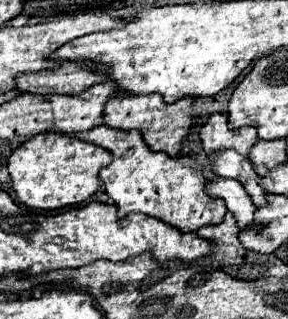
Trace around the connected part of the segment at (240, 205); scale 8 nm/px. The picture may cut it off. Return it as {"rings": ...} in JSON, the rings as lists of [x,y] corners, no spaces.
{"rings":[[[214,177],[210,181],[206,181],[206,193],[214,199],[222,199],[228,207],[228,211],[236,217],[236,223],[240,229],[246,229],[248,225],[252,225],[254,221],[254,203],[250,201],[248,193],[244,191],[244,187],[234,181],[234,179],[222,179],[222,177]]]}

